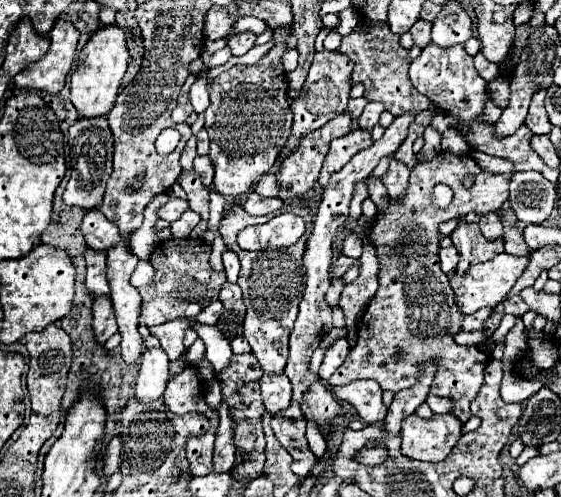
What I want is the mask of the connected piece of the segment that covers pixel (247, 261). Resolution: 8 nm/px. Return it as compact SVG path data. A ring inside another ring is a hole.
M232 207L228 215L224 215L220 233L226 241L226 245L238 255L240 259L240 277L238 285L242 287L244 293L244 305L246 305L246 319L244 319L244 337L252 347L252 353L256 355L260 367L264 373L270 375L280 375L284 373L286 359L288 359L288 335L292 331L296 313L298 313L298 303L302 299L302 291L306 289L306 269L302 267L302 251L306 245L306 239L310 237L312 229L312 213L308 209L300 207L288 207L290 213L302 215L306 221L306 231L298 239L298 243L290 247L282 247L276 253L250 253L240 249L236 237L238 233L251 225L259 225L268 222L270 215L264 217L250 217L242 207Z

